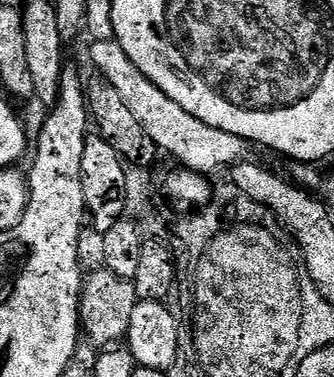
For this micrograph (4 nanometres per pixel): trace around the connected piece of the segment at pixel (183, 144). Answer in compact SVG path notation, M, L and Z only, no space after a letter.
M116 40L113 41L93 41L92 42L92 62L104 73L104 78L113 86L115 97L122 101L138 116L142 128L154 140L157 151L169 154L172 158L177 158L179 165L185 169L195 171L196 174L212 176L215 170L227 171L236 165L237 162L245 161L247 150L250 150L249 143L243 138L234 136L230 132L222 132L218 128L210 128L210 124L202 124L182 104L174 104L166 92L162 92L150 79L145 76L126 56L126 52Z

